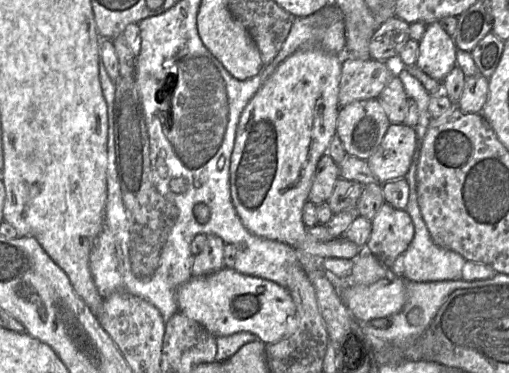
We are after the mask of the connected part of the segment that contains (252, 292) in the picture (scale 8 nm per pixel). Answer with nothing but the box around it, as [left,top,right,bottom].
[176,268,296,345]

